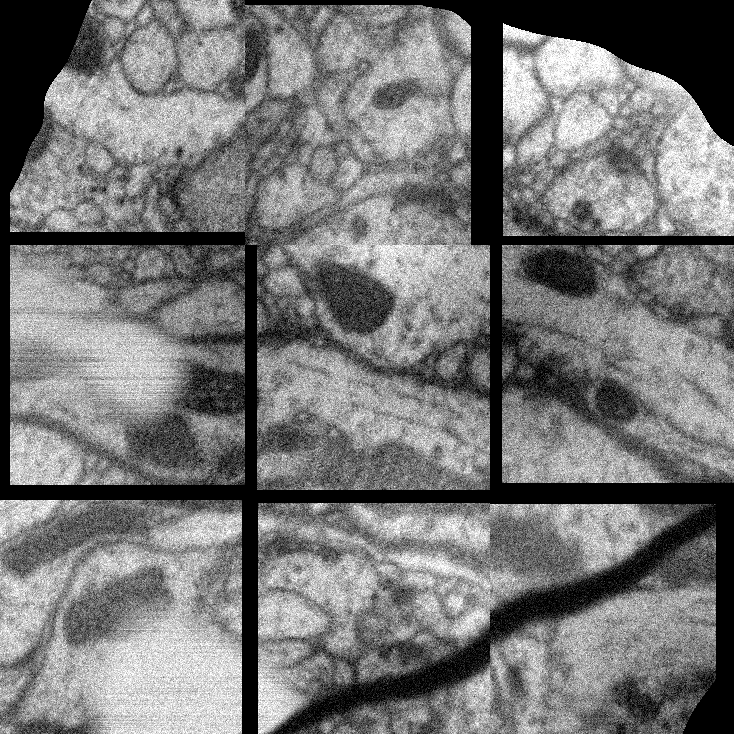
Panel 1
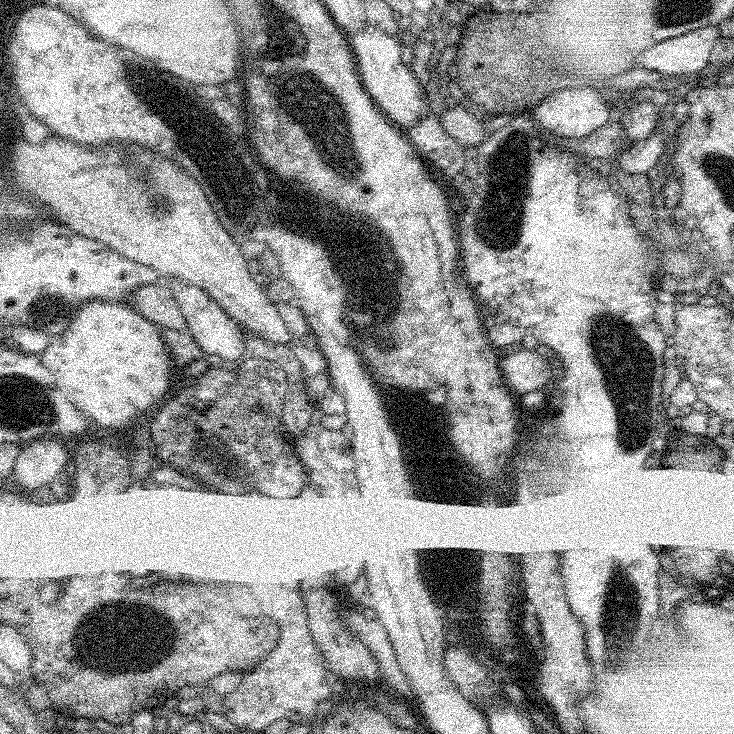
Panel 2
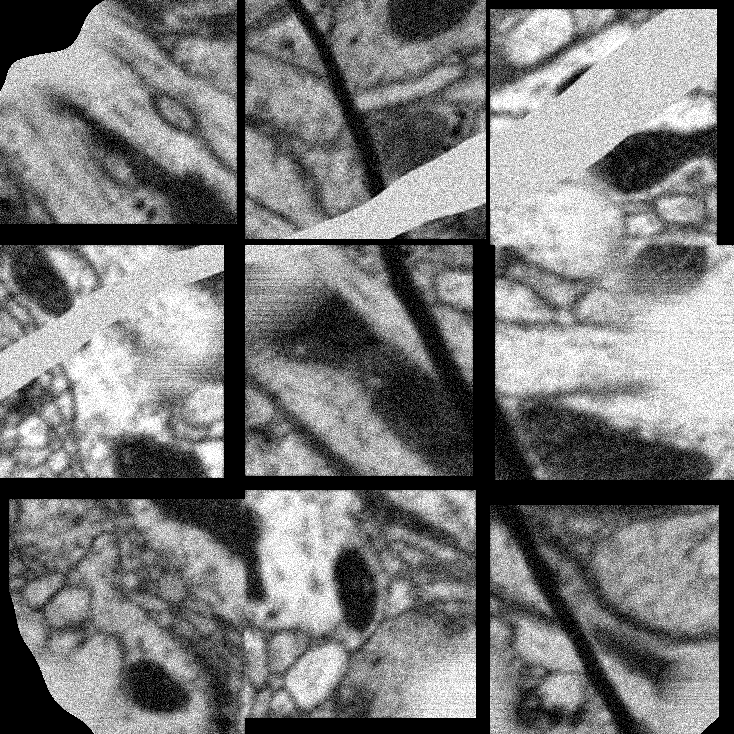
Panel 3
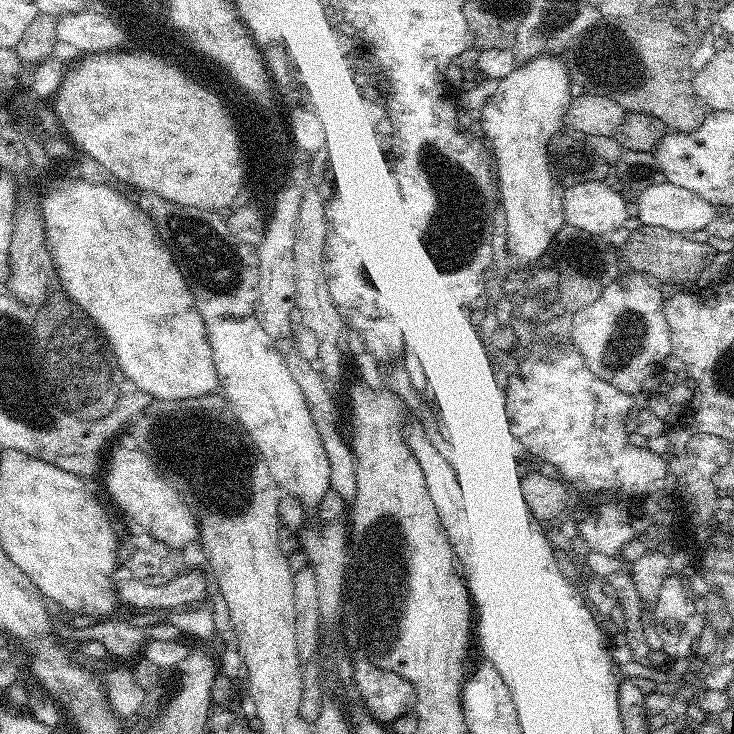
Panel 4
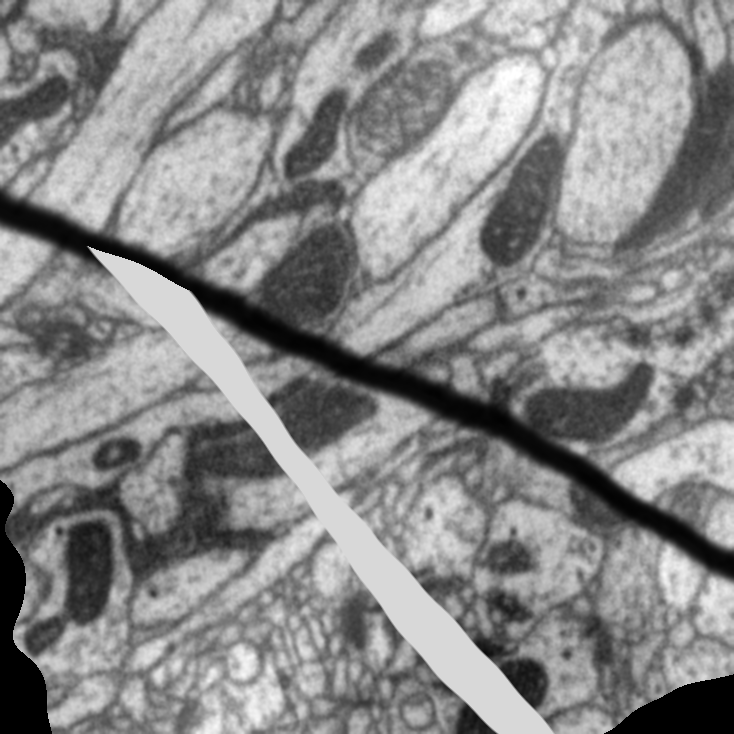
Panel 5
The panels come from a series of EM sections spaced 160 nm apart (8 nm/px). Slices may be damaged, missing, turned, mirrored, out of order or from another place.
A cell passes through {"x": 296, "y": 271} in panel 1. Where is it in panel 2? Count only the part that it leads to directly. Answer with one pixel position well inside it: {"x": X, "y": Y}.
{"x": 469, "y": 133}

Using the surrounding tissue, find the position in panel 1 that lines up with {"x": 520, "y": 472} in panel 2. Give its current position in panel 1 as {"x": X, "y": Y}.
{"x": 588, "y": 422}

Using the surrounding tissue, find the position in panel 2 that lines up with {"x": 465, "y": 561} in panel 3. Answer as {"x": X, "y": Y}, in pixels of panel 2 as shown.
{"x": 414, "y": 131}

